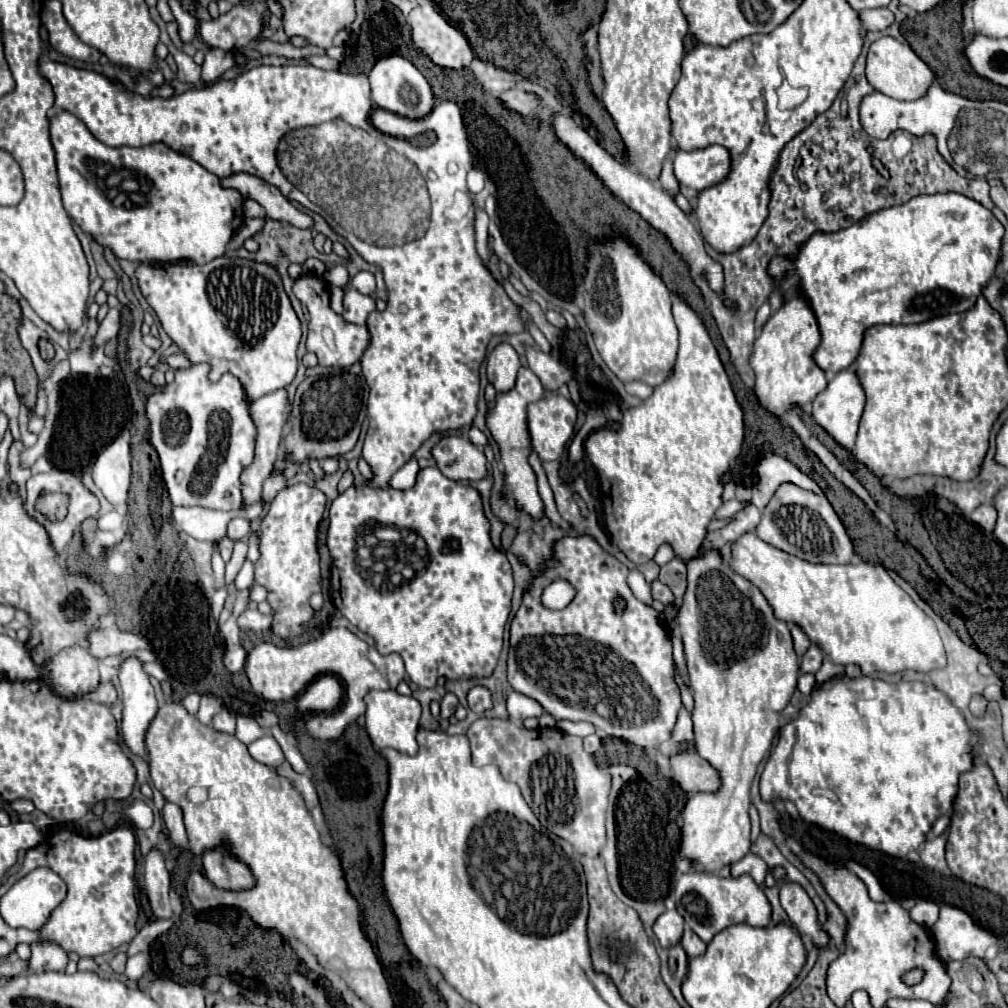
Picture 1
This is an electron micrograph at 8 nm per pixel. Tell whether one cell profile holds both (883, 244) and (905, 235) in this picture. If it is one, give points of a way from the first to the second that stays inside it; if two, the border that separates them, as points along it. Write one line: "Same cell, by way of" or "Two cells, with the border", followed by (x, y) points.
Same cell, by way of (897, 249)

